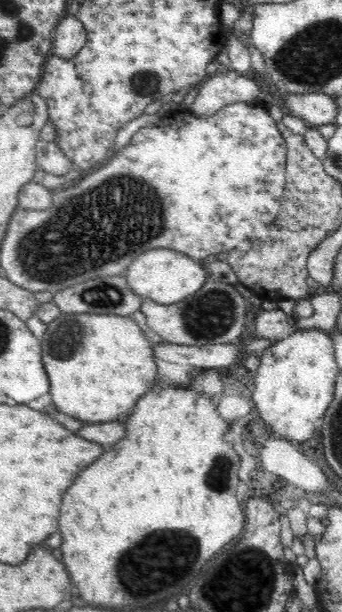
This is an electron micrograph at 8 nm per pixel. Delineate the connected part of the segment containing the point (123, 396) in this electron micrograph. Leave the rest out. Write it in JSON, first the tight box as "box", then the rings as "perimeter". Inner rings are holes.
{"box":[41,314,159,423],"perimeter":[[[61,314],[47,325],[41,344],[54,406],[84,423],[117,421],[129,415],[159,375],[154,346],[131,316]]]}

